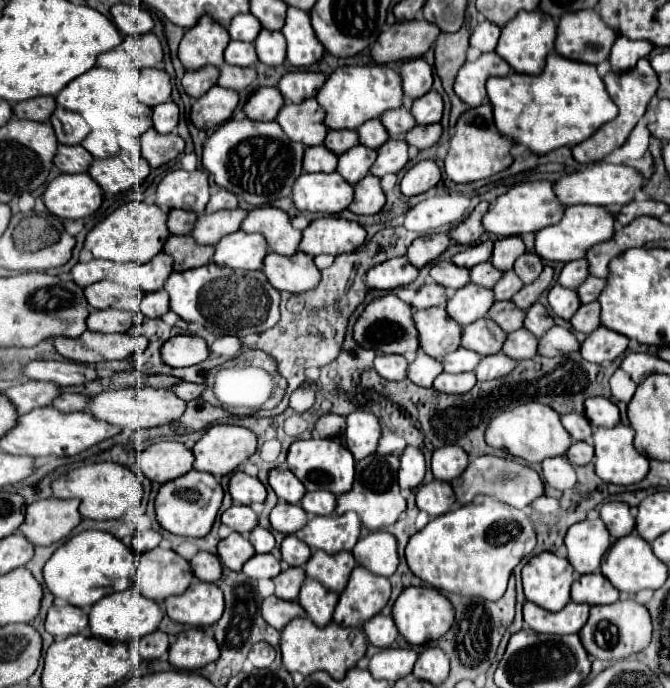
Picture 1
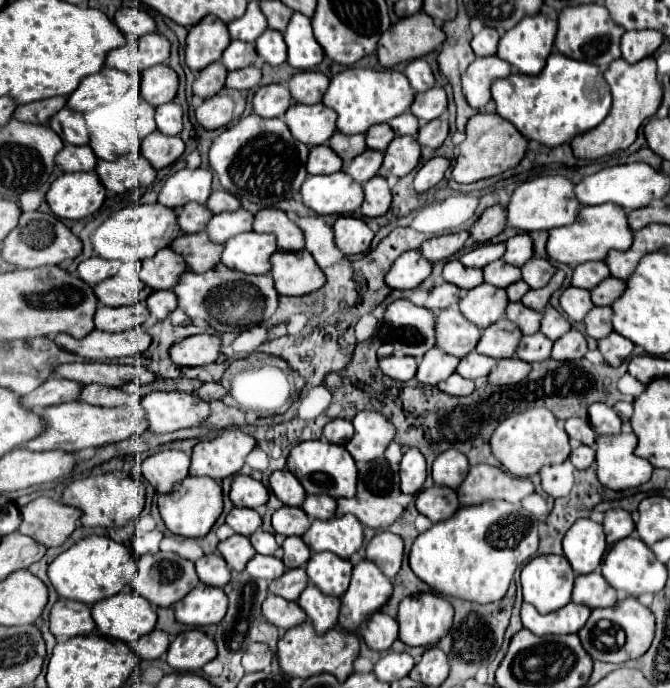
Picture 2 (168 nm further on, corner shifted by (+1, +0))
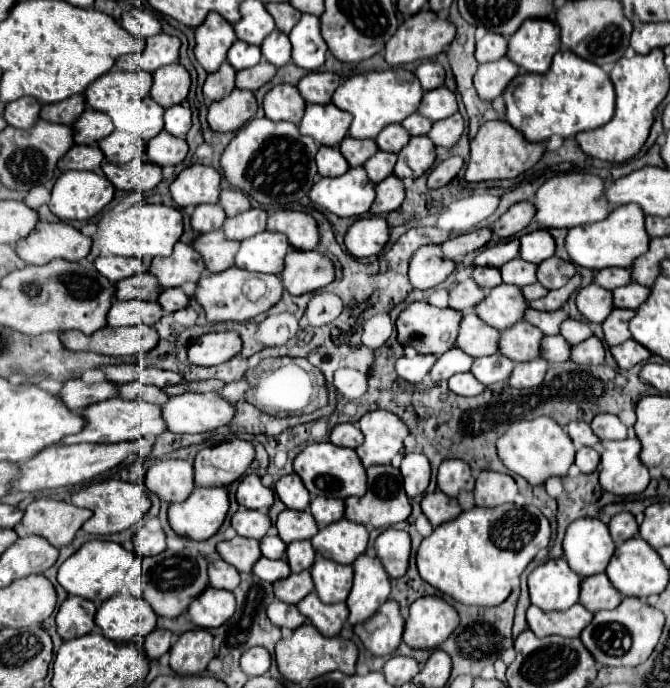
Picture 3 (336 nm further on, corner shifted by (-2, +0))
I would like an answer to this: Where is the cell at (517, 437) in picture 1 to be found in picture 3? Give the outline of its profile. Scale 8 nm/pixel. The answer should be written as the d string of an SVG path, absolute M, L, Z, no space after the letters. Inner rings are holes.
M549 416L515 422L499 440L497 454L501 462L515 474L523 476L529 484L543 484L551 476L565 476L575 458L575 446L567 432Z

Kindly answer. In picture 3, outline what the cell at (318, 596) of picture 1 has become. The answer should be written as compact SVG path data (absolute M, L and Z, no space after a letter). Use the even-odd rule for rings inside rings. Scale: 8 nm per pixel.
M315 592L307 594L299 604L297 604L299 612L303 616L307 616L313 626L323 634L323 636L337 636L341 626L347 620L347 604L345 602L337 602L337 604L323 604L319 600L319 596Z

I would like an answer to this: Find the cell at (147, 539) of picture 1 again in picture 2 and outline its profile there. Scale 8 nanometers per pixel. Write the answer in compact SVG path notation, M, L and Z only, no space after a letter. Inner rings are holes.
M136 530L134 538L132 538L132 550L136 556L142 554L156 554L160 548L160 540L162 540L162 532L160 530L152 530L152 532L144 532L144 530Z

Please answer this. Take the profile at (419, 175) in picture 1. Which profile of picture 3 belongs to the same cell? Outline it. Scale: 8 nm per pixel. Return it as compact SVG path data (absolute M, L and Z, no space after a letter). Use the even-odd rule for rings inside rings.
M451 156L451 158L439 162L427 174L427 188L441 188L441 186L445 186L449 180L453 180L457 176L461 166L463 166L463 158L459 158L459 156Z

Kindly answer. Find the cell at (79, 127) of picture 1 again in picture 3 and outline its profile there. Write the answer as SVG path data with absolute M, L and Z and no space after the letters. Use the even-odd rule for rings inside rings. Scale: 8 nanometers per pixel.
M87 108L73 124L73 140L75 144L97 144L101 138L113 132L111 120L103 112L95 112Z

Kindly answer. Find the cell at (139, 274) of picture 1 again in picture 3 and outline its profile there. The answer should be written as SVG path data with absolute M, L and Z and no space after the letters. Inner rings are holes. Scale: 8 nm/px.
M183 242L175 244L171 256L167 256L167 258L153 258L153 262L149 266L149 272L159 280L161 288L179 288L179 286L183 286L187 282L197 282L203 270L205 270L205 266L203 266L201 254L195 252L189 244L183 244Z

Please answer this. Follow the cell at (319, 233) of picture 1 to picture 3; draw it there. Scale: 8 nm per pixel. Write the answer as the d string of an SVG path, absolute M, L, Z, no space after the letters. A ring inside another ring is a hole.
M361 218L351 224L345 234L345 248L355 258L369 258L377 256L385 242L389 240L389 226L385 218Z

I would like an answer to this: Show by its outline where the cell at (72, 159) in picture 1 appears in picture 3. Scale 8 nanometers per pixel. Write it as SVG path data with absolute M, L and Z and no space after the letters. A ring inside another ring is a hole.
M71 146L69 152L61 158L65 170L99 170L103 164L103 152L97 146Z

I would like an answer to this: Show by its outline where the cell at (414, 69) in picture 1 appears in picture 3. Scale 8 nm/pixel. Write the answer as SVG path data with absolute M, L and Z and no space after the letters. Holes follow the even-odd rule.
M423 62L421 66L417 66L415 74L417 74L423 90L435 90L435 88L443 86L443 80L445 80L445 70L437 62Z

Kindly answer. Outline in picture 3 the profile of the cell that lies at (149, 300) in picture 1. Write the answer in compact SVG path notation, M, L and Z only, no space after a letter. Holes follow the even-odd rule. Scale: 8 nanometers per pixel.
M167 288L167 290L161 290L157 302L165 310L165 314L173 314L189 304L189 296L181 288Z

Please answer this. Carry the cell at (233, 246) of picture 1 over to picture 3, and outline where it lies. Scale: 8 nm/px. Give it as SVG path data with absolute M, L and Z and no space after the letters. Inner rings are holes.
M261 232L241 242L235 256L235 266L249 272L279 274L283 270L283 258L289 250L285 234Z

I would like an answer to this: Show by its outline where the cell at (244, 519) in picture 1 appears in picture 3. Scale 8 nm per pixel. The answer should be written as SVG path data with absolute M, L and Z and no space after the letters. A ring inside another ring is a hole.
M239 508L233 518L231 518L231 526L235 528L235 532L239 536L245 538L255 538L261 540L269 528L271 528L271 520L267 514L259 512L259 510L249 510L249 508Z

